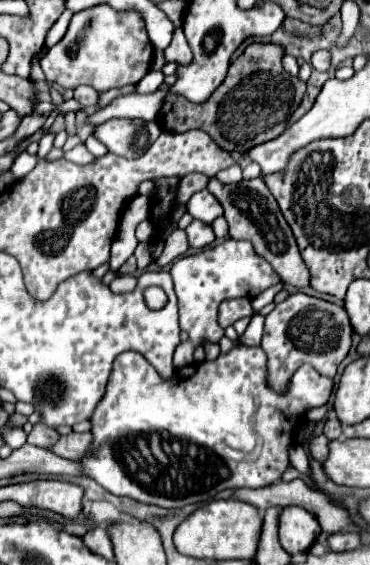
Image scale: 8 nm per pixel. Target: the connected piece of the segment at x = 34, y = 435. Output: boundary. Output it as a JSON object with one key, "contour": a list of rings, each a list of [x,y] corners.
{"contour":[[[36,423],[32,433],[28,435],[28,443],[36,447],[46,447],[46,449],[50,449],[58,439],[60,439],[60,433],[52,427],[46,427],[46,423]]]}

